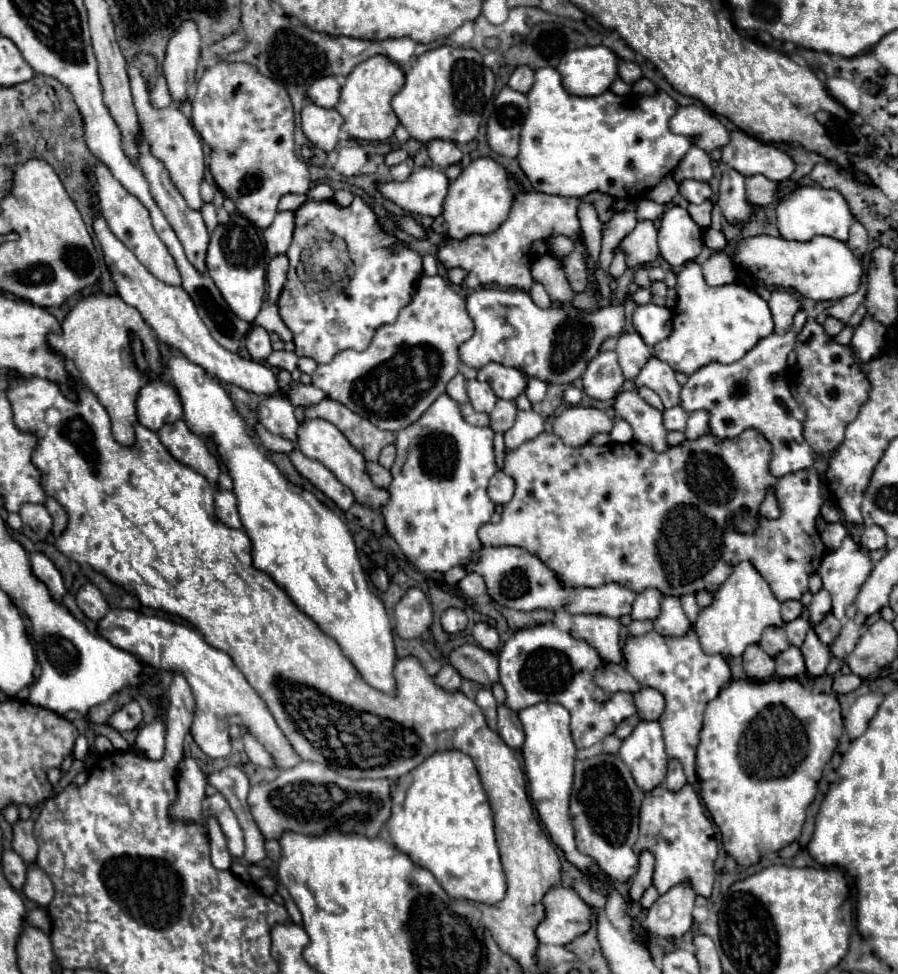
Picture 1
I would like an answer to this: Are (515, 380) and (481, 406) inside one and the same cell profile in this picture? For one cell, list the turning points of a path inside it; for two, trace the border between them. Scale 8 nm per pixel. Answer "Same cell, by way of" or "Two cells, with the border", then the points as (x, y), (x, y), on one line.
Two cells, with the border (477, 379), (479, 381), (484, 381), (490, 384), (492, 390), (494, 391), (494, 394), (496, 394), (496, 396), (499, 399)

